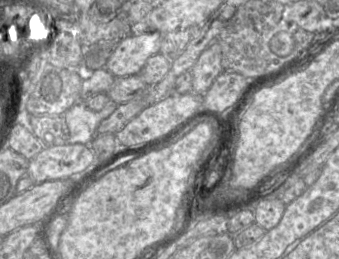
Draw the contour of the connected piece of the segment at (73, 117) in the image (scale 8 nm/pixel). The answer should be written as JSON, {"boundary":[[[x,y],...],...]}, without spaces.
{"boundary":[[[110,100],[101,110],[94,111],[87,108],[84,102],[76,102],[63,114],[68,127],[66,143],[89,144],[96,135],[99,123],[108,117],[117,105],[118,103]]]}

